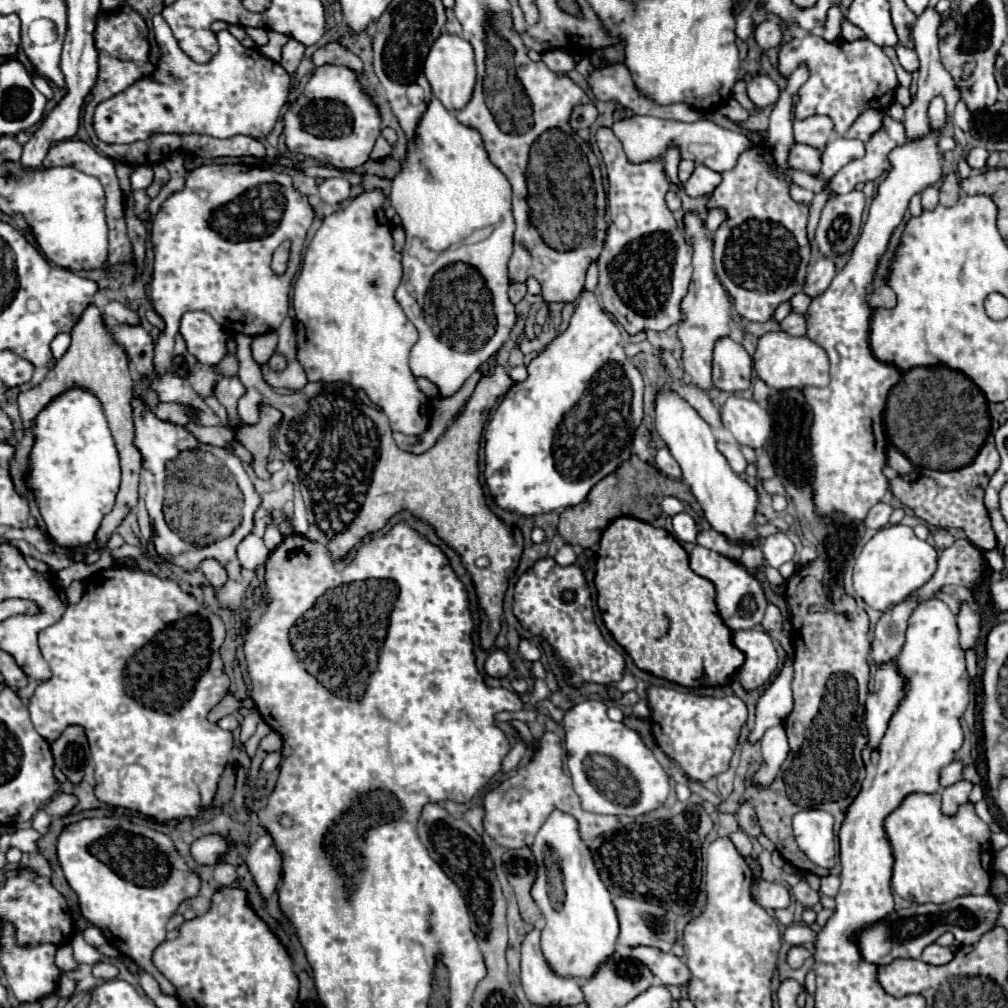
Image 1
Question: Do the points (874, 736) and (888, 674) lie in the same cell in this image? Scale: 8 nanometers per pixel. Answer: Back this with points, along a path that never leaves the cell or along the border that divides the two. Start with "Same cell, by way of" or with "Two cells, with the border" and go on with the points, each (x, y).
Same cell, by way of (881, 705)

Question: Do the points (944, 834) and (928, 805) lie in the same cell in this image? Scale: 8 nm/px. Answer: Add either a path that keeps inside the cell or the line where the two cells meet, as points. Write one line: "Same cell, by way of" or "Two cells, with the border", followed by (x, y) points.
Same cell, by way of (932, 820)

